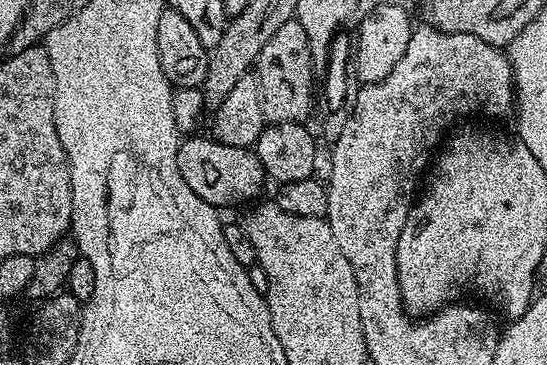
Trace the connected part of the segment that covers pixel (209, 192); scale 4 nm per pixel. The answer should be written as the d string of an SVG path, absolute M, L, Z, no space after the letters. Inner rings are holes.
M187 136L178 144L177 171L184 178L184 183L198 197L219 209L257 200L266 182L257 154L245 147L224 145L212 137L200 136Z

